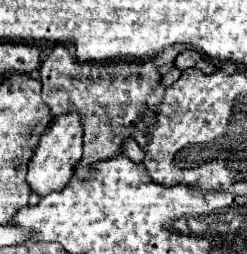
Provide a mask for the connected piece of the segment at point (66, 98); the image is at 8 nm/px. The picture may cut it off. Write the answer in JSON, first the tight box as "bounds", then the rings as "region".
{"bounds":[39,45,159,179],"region":[[[63,45],[53,47],[53,51],[41,61],[39,67],[41,85],[43,85],[43,103],[51,109],[55,117],[65,111],[75,111],[81,117],[83,125],[83,157],[75,165],[75,175],[87,179],[95,175],[93,167],[99,161],[123,155],[123,147],[133,139],[137,123],[143,119],[147,97],[157,85],[147,85],[155,81],[159,67],[145,67],[141,63],[75,63],[71,51]]]}

